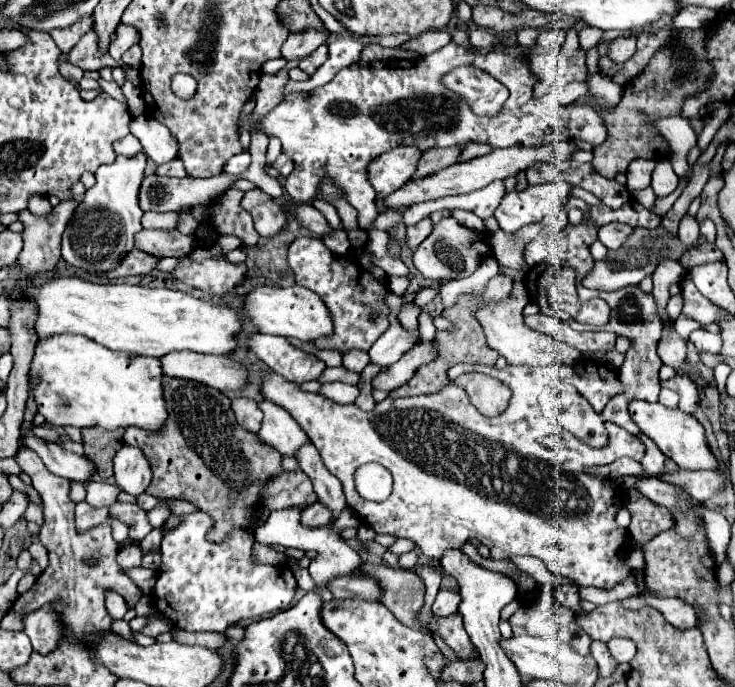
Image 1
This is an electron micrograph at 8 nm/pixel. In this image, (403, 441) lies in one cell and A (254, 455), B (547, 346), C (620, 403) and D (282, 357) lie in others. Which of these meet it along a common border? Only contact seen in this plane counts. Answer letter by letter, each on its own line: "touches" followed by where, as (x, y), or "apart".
A: apart
B: touches (523, 365)
C: touches (621, 427)
D: touches (282, 376)

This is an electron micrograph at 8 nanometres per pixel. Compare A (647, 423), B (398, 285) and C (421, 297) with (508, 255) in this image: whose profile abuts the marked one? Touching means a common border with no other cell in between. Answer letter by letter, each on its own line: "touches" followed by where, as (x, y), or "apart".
A: apart
B: apart
C: apart

